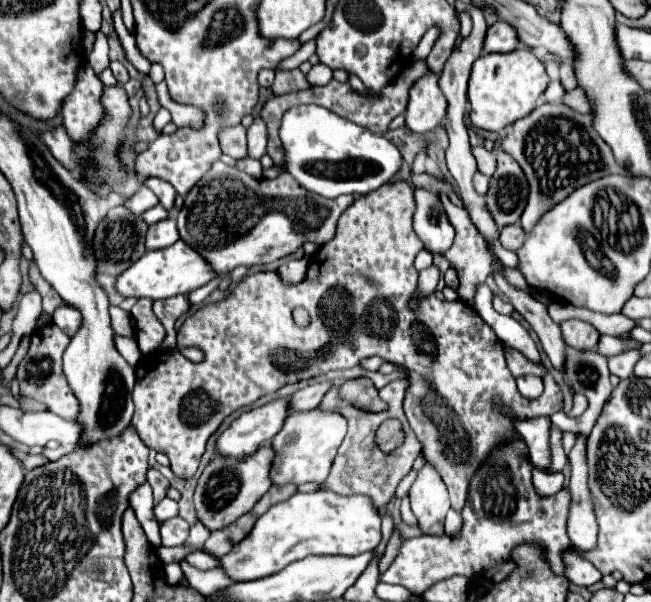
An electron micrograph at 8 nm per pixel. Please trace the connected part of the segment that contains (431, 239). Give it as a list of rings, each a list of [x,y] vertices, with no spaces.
[[[415,186],[415,214],[413,230],[429,252],[449,250],[453,244],[455,230],[447,220],[447,214],[441,204],[441,194],[437,190],[427,190]]]

